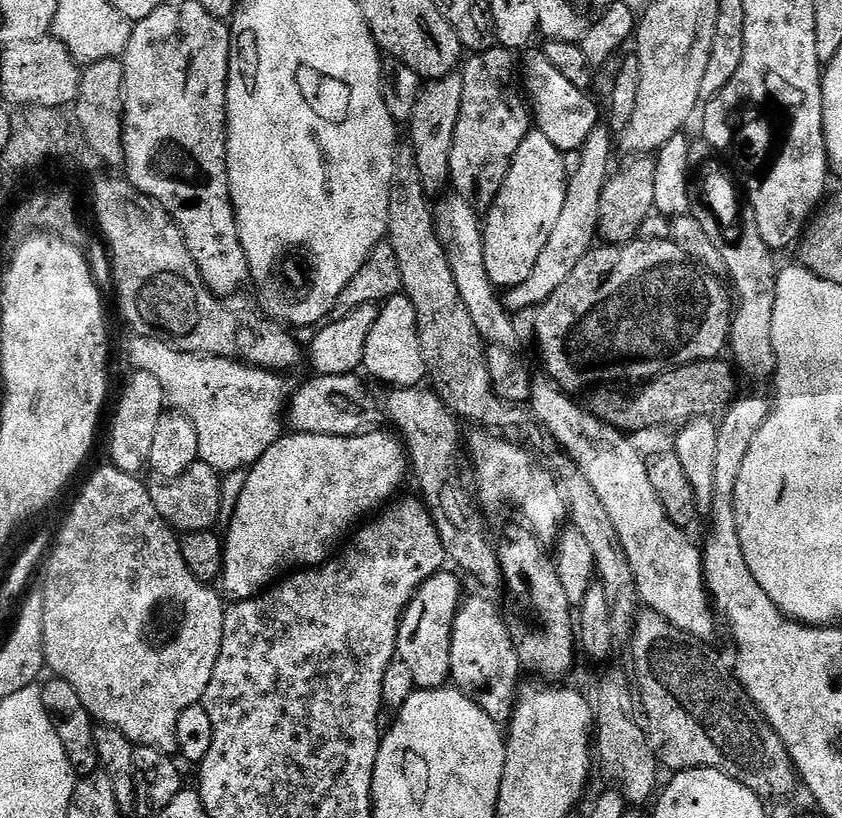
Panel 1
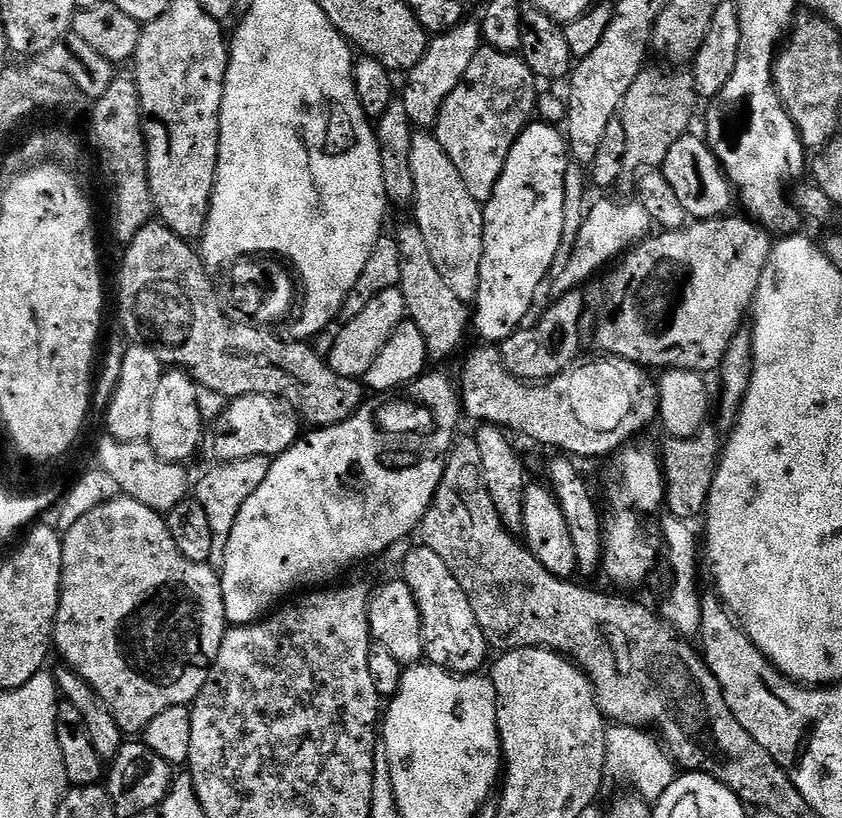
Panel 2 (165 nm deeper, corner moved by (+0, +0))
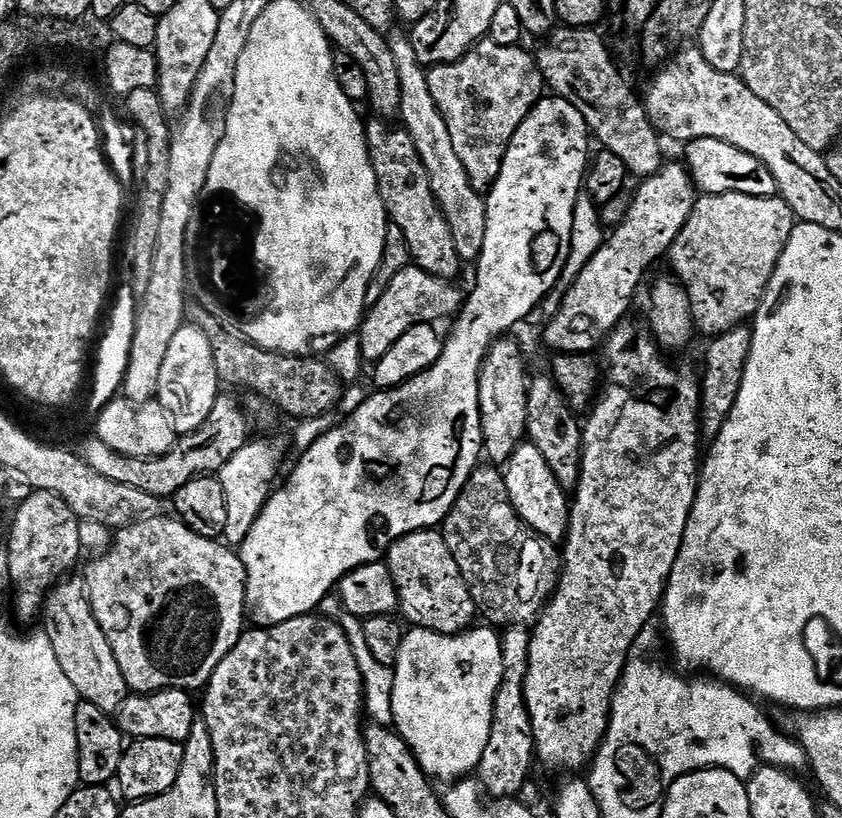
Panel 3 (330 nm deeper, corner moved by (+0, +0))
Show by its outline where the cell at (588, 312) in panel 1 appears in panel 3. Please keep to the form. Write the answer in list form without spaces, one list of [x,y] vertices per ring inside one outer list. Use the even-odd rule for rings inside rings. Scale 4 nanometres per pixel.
[[[714,194],[713,196],[701,195],[697,199],[694,210],[686,222],[686,226],[682,226],[678,238],[674,238],[672,249],[668,251],[666,260],[667,263],[672,263],[673,270],[671,269],[671,271],[674,273],[675,279],[684,285],[684,289],[690,300],[690,306],[692,307],[692,322],[695,331],[699,335],[701,332],[704,338],[711,338],[731,328],[747,325],[755,317],[756,311],[760,308],[760,299],[764,297],[766,286],[778,266],[778,258],[782,258],[782,250],[786,250],[786,242],[790,242],[790,234],[796,229],[797,223],[796,215],[790,210],[788,203],[780,199],[779,195],[758,198],[750,194]]]

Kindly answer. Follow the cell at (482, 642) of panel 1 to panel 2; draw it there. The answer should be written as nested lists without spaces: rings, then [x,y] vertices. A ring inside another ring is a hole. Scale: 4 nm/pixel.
[[[420,546],[405,558],[402,579],[412,588],[420,607],[425,657],[439,668],[447,668],[450,672],[479,673],[483,669],[480,667],[489,663],[490,641],[478,622],[472,597],[466,594],[466,590],[460,585],[460,579],[452,572],[450,566],[434,549]]]

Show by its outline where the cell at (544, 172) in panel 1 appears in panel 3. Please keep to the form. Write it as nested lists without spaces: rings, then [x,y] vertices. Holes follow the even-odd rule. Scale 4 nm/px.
[[[549,95],[542,98],[530,110],[526,122],[518,126],[510,146],[506,150],[506,158],[502,162],[502,174],[498,174],[498,182],[486,194],[486,242],[482,246],[482,254],[479,260],[475,261],[476,281],[472,284],[472,293],[467,293],[466,299],[455,317],[456,325],[452,328],[452,333],[446,336],[444,340],[444,349],[434,362],[432,367],[424,372],[419,372],[414,378],[410,378],[406,383],[398,388],[387,390],[376,390],[369,395],[368,400],[359,406],[354,413],[345,415],[337,423],[335,428],[318,438],[309,449],[299,453],[300,461],[296,464],[296,469],[288,476],[288,481],[284,485],[272,492],[264,508],[257,516],[245,540],[238,547],[240,561],[246,570],[246,598],[244,607],[246,616],[255,627],[273,628],[282,622],[290,622],[299,616],[306,616],[317,611],[316,608],[328,595],[333,595],[334,589],[339,585],[340,579],[347,572],[353,572],[355,568],[360,568],[364,564],[375,564],[385,559],[387,550],[394,540],[400,540],[406,534],[411,532],[422,532],[435,529],[442,525],[445,518],[450,514],[458,494],[466,486],[470,474],[481,463],[484,450],[484,439],[482,438],[482,418],[480,417],[480,407],[478,406],[478,378],[482,370],[482,362],[486,358],[488,348],[496,340],[501,339],[511,330],[515,324],[520,324],[544,299],[552,296],[552,287],[558,282],[562,270],[566,266],[566,258],[570,254],[570,234],[574,226],[574,206],[576,200],[582,195],[582,189],[586,184],[588,166],[590,163],[590,151],[588,152],[588,140],[590,144],[590,133],[588,123],[578,114],[570,102],[566,102],[560,96]]]

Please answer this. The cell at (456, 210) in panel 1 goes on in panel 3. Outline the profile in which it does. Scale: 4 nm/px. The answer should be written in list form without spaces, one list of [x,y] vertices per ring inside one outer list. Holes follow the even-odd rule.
[[[407,35],[388,36],[390,54],[394,54],[394,63],[398,66],[399,85],[402,86],[402,106],[398,117],[405,132],[412,135],[414,146],[418,150],[418,158],[422,158],[422,166],[426,166],[426,174],[430,174],[430,186],[434,190],[434,198],[450,226],[450,234],[454,234],[454,250],[458,250],[461,261],[475,262],[482,254],[482,246],[486,242],[486,200],[481,193],[470,186],[470,178],[466,178],[466,170],[458,153],[454,151],[454,141],[450,139],[450,130],[446,130],[444,115],[438,110],[438,102],[434,102],[434,94],[430,94],[430,82],[425,65],[418,62],[418,54],[414,54],[414,46]]]

